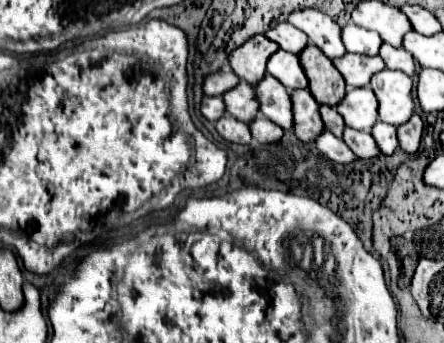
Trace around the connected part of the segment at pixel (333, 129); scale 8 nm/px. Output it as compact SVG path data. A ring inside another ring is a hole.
M320 105L318 111L320 111L320 117L322 117L324 129L328 129L330 133L334 133L336 137L342 137L344 119L340 117L340 113L334 107L328 107L328 105Z

